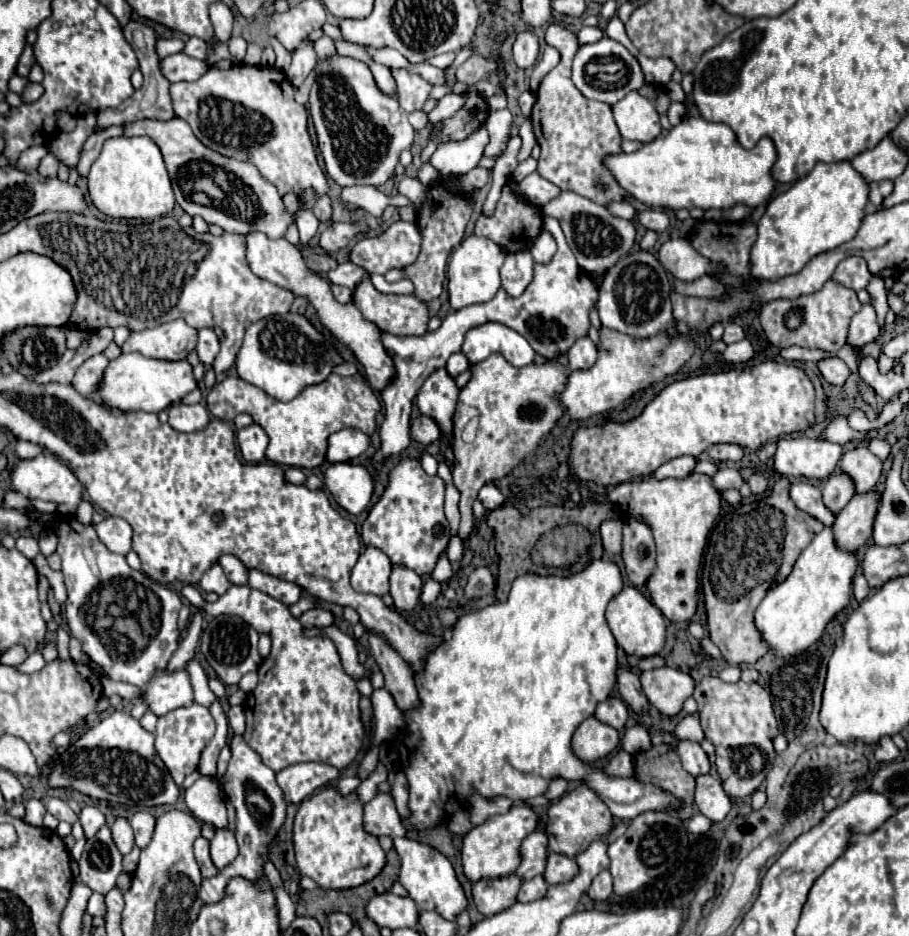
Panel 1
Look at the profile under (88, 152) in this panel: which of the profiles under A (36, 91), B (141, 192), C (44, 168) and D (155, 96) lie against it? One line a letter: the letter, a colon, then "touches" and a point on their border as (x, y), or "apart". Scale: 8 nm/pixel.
A: apart
B: touches (101, 150)
C: apart
D: touches (112, 125)

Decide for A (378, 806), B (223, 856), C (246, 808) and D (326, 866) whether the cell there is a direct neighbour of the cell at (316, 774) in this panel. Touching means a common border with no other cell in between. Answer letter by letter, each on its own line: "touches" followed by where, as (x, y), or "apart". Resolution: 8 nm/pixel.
A: apart
B: apart
C: touches (280, 788)
D: touches (313, 793)

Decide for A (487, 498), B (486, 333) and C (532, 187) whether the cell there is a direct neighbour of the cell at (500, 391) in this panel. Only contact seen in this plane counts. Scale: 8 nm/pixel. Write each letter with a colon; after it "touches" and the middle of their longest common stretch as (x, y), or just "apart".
A: touches (482, 487)
B: touches (504, 358)
C: apart

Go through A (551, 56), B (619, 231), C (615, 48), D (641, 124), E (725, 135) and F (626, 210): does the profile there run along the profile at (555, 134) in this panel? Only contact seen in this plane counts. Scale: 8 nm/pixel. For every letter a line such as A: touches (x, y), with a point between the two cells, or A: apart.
A: touches (553, 68)
B: touches (583, 196)
C: touches (578, 89)
D: touches (615, 122)
E: touches (612, 175)
F: touches (617, 200)

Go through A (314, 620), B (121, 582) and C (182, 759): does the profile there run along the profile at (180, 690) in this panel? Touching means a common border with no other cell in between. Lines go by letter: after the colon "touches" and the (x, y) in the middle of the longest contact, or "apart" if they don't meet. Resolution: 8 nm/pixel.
A: apart
B: touches (152, 676)
C: touches (174, 709)

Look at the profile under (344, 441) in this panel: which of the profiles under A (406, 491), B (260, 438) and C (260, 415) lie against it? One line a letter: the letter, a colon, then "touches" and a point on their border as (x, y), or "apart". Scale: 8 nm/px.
A: apart
B: apart
C: touches (340, 430)

